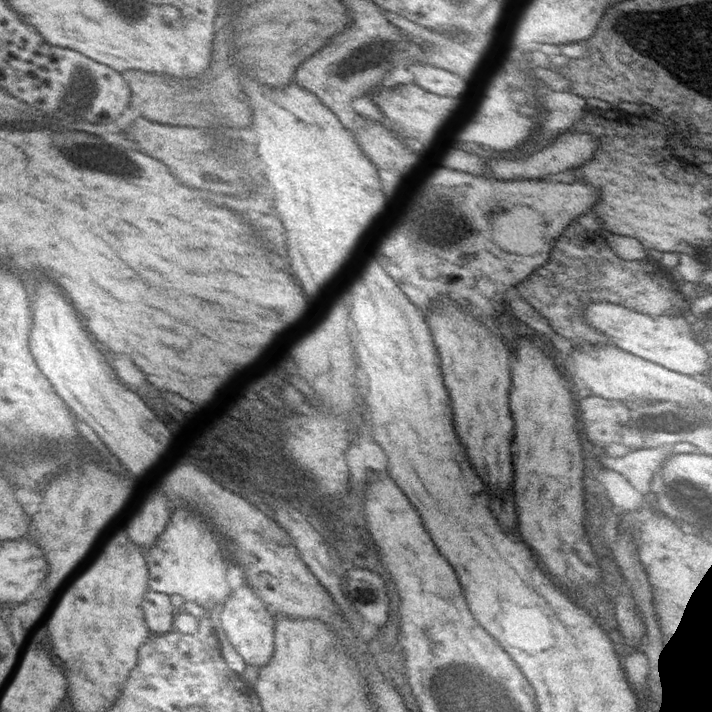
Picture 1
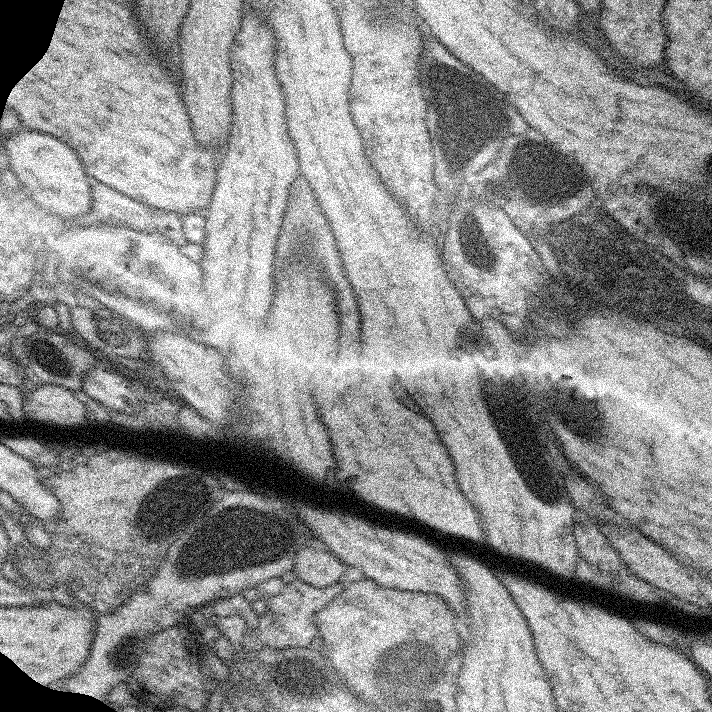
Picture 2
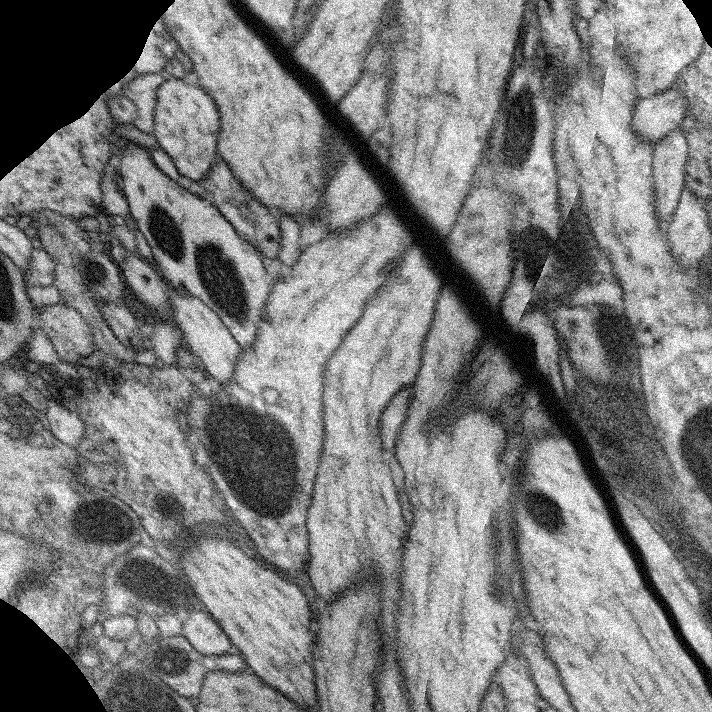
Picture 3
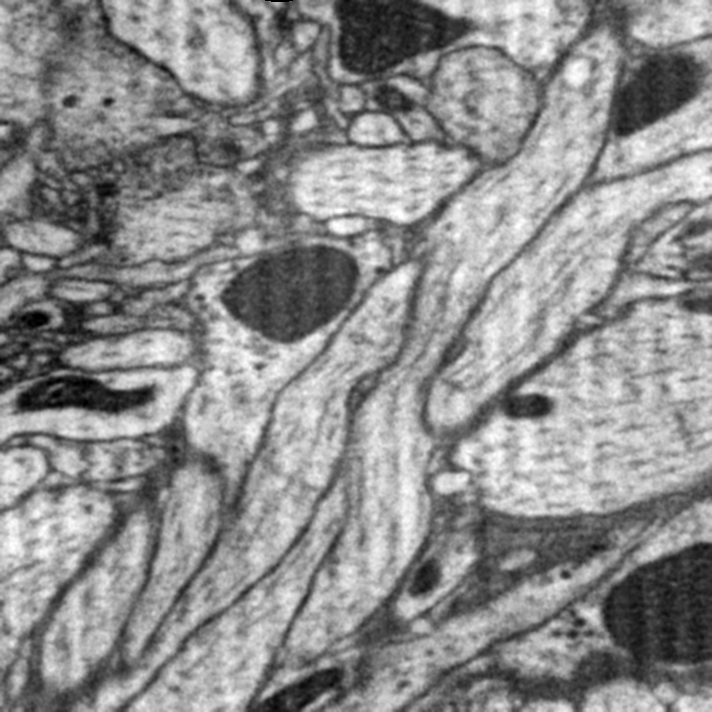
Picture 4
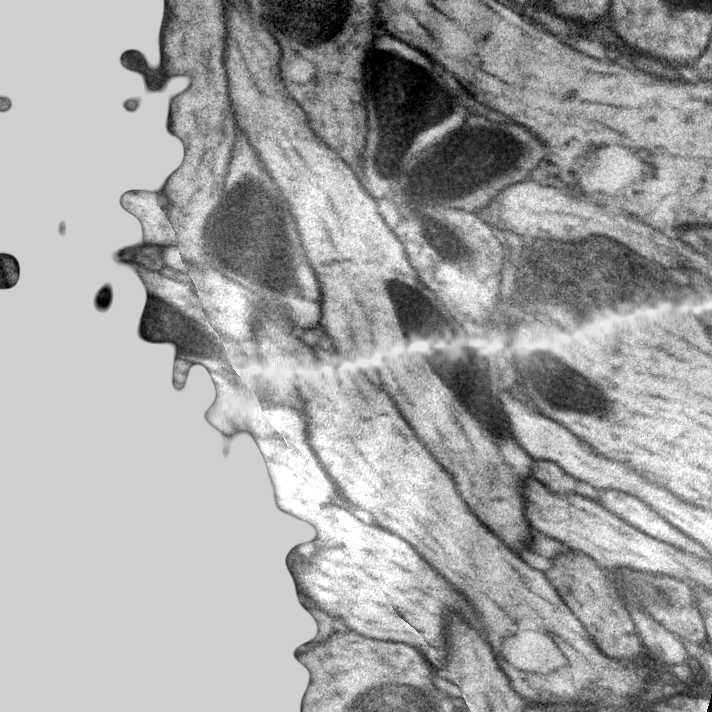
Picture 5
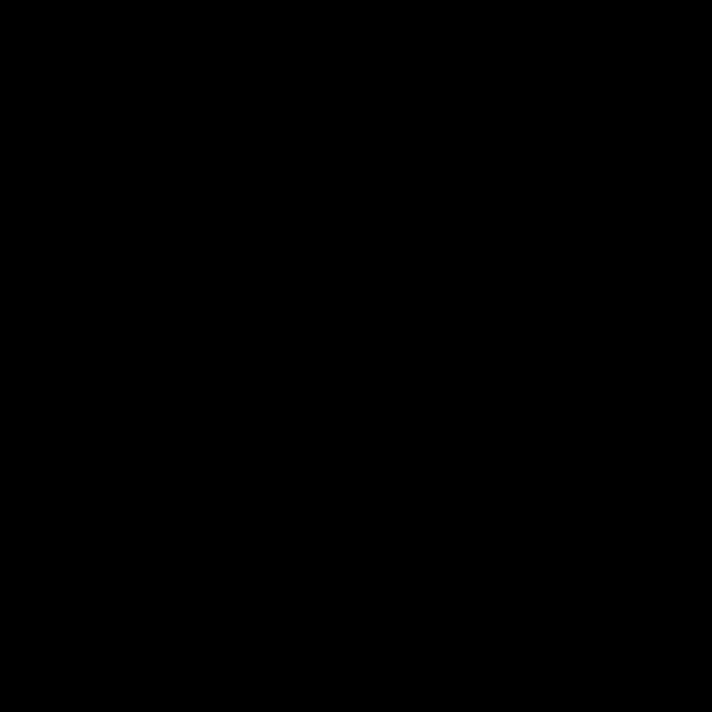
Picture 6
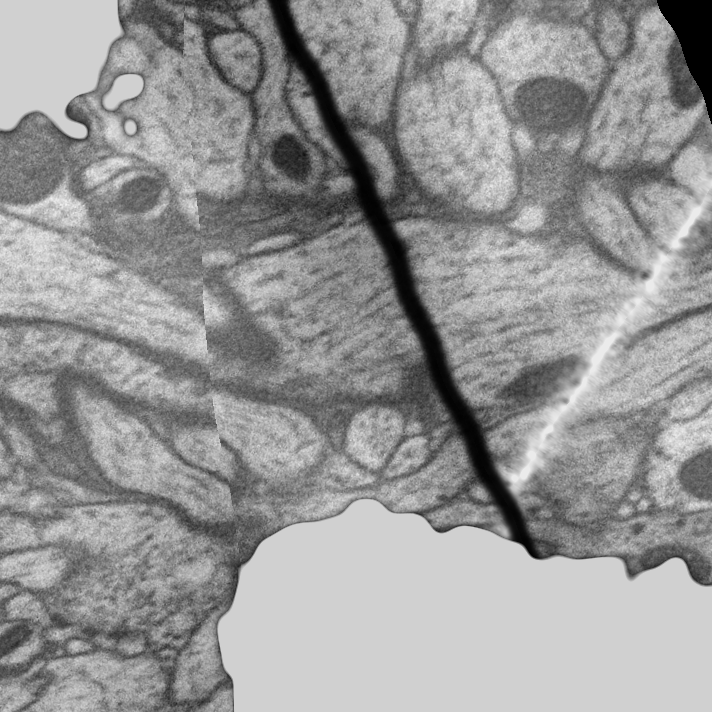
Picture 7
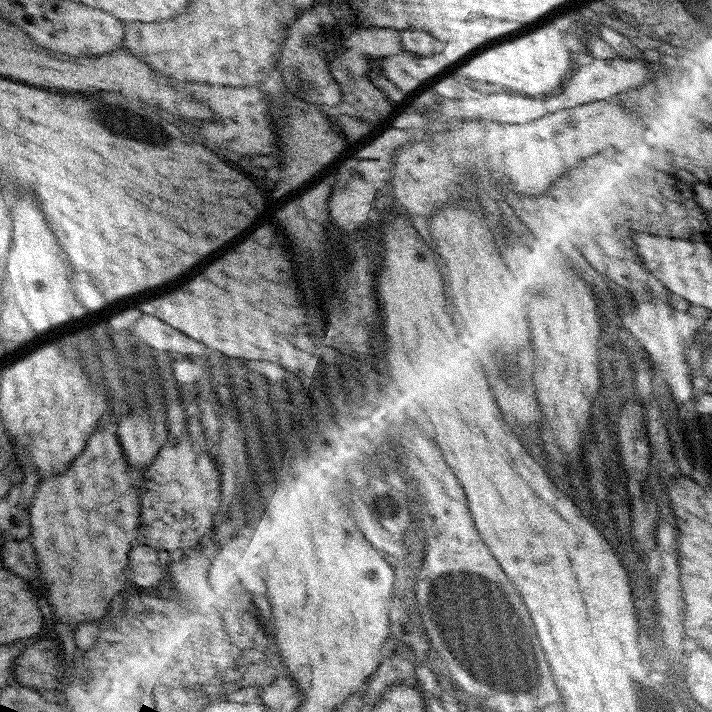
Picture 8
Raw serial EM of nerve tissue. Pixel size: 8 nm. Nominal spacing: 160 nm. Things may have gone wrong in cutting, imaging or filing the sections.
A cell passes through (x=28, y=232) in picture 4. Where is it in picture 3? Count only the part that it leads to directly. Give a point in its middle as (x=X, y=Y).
(x=69, y=335)

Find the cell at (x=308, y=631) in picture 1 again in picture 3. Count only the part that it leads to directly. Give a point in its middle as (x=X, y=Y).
(x=658, y=14)

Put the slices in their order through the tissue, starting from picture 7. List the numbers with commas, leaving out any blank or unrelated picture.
7, 8, 1, 4, 3, 2, 5

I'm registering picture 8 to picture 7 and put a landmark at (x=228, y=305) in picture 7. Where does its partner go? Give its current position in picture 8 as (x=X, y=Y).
(x=405, y=343)

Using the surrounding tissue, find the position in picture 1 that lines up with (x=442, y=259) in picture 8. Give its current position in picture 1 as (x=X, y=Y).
(x=430, y=323)

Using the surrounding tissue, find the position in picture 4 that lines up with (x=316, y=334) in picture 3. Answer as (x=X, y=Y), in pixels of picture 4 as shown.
(x=251, y=420)

